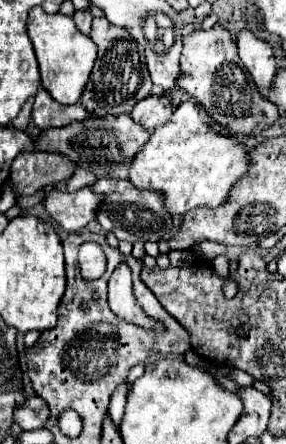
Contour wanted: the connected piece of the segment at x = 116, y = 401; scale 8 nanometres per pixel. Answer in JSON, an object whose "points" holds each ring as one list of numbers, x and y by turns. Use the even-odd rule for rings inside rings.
{"points":[[121,383,121,385,117,385,117,389,111,397,111,403,109,403,109,413,111,413,111,419,115,421,115,425,121,423,121,417,125,411,125,397,127,397,127,385]]}

